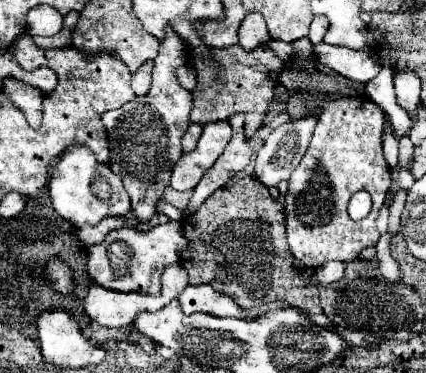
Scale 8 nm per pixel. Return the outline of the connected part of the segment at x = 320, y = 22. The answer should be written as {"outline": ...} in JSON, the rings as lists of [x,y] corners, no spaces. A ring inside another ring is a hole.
{"outline":[[[315,16],[313,22],[311,22],[311,32],[309,32],[309,40],[313,44],[319,44],[327,32],[327,26],[329,26],[329,20],[325,16]]]}

